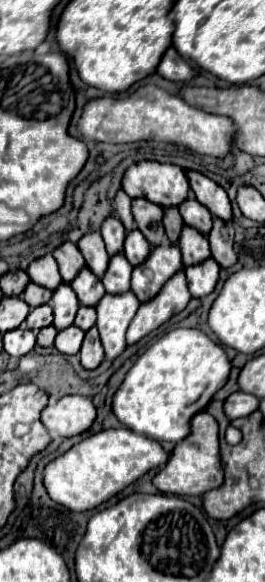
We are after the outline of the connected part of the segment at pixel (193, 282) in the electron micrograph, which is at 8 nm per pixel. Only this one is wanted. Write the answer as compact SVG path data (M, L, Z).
M207 258L195 266L185 268L187 274L187 284L193 296L203 298L213 292L217 278L219 278L219 264L213 258Z

